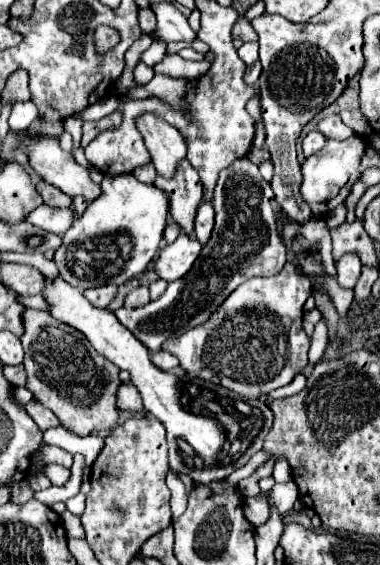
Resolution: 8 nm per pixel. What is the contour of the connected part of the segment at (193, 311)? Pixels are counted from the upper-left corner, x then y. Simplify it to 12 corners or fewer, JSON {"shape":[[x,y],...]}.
{"shape":[[248,158],[220,172],[192,270],[114,316],[150,352],[288,260]]}

